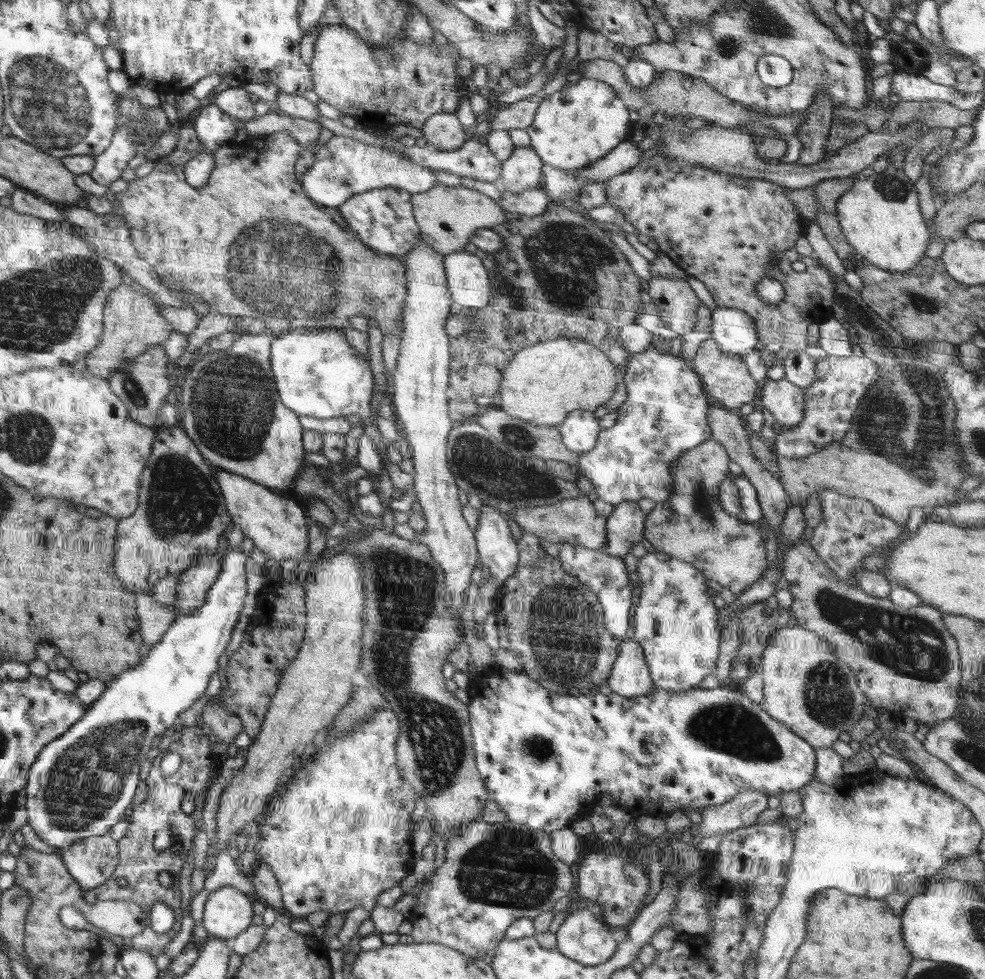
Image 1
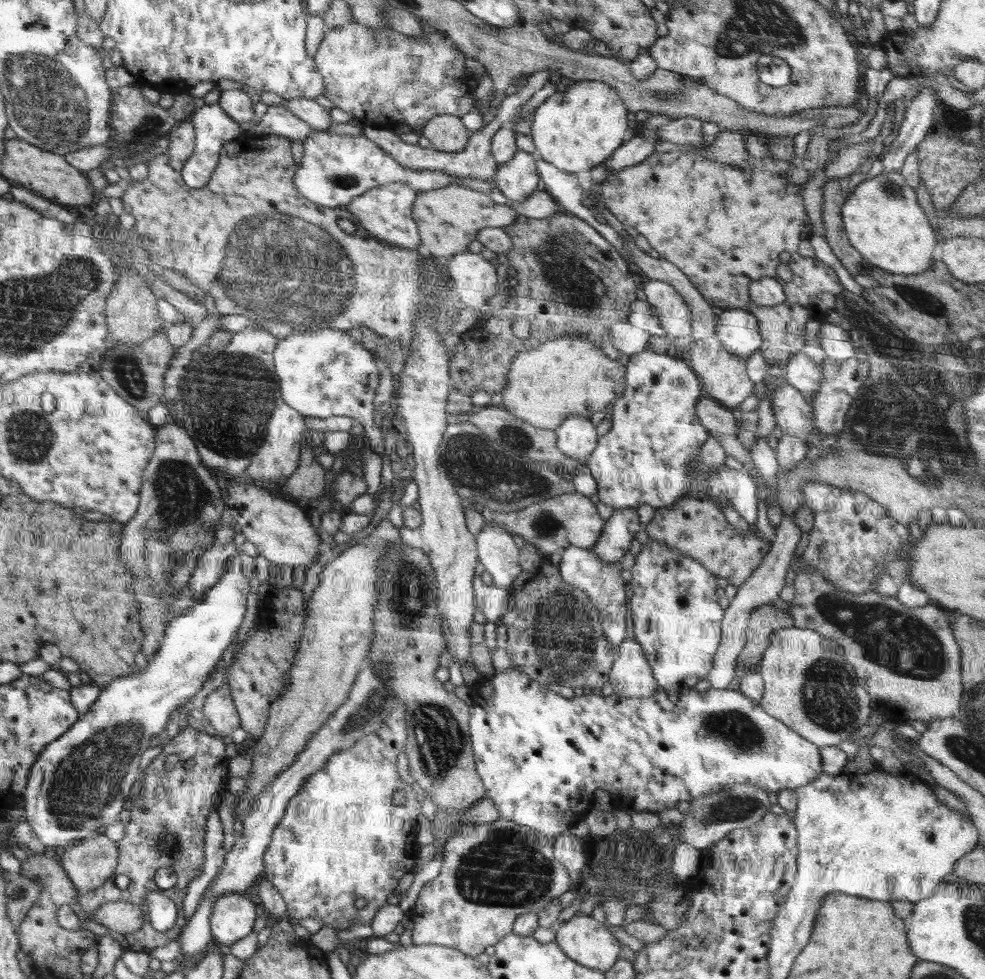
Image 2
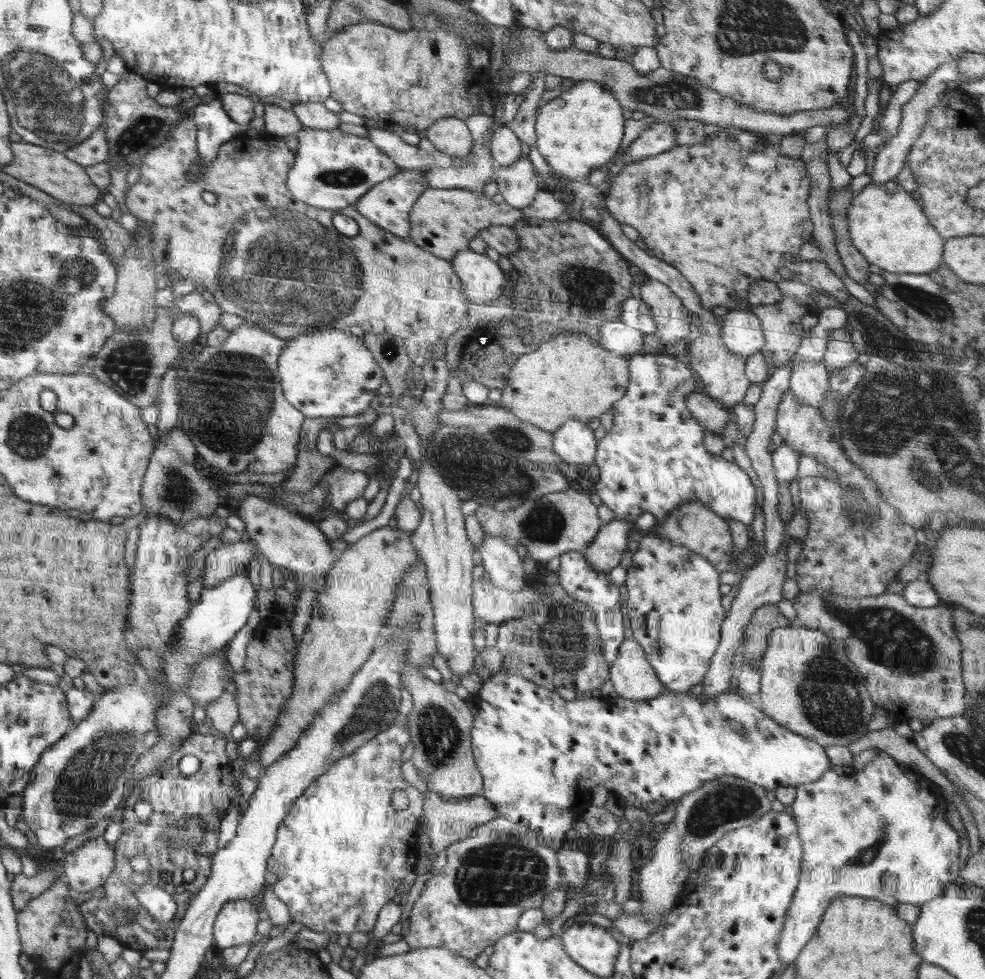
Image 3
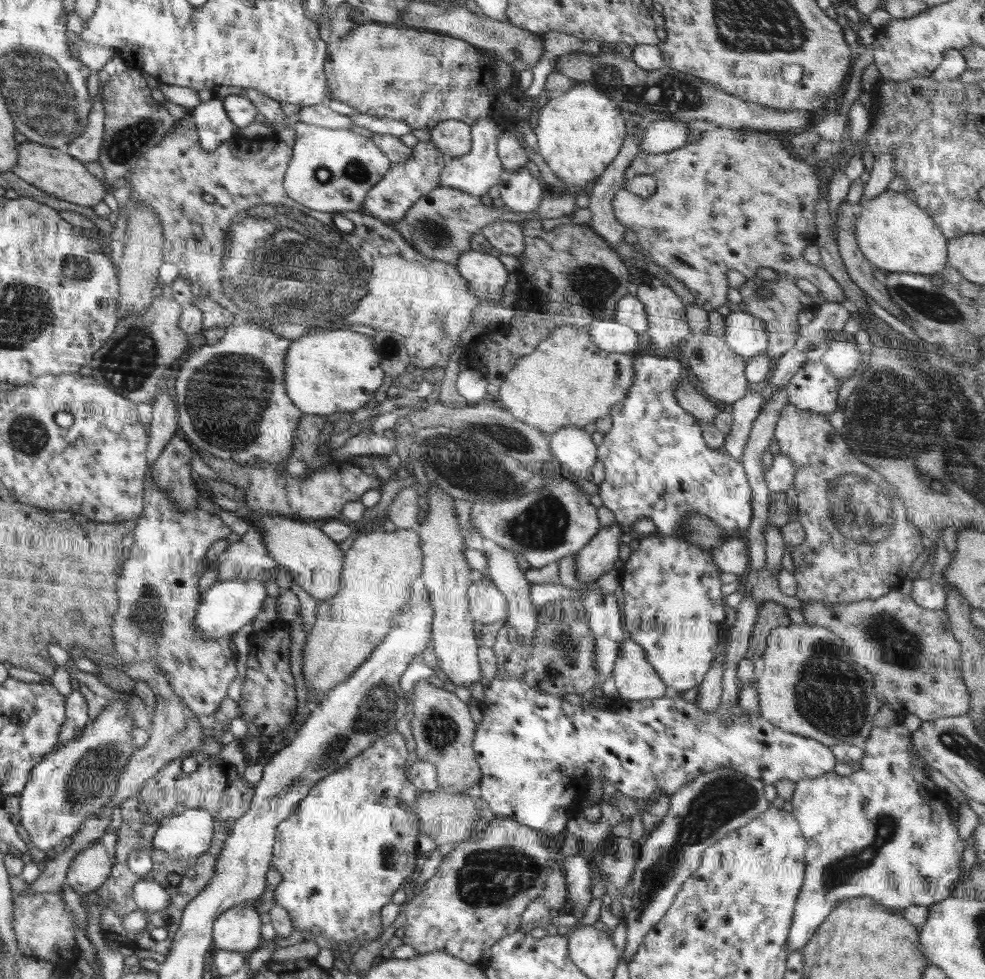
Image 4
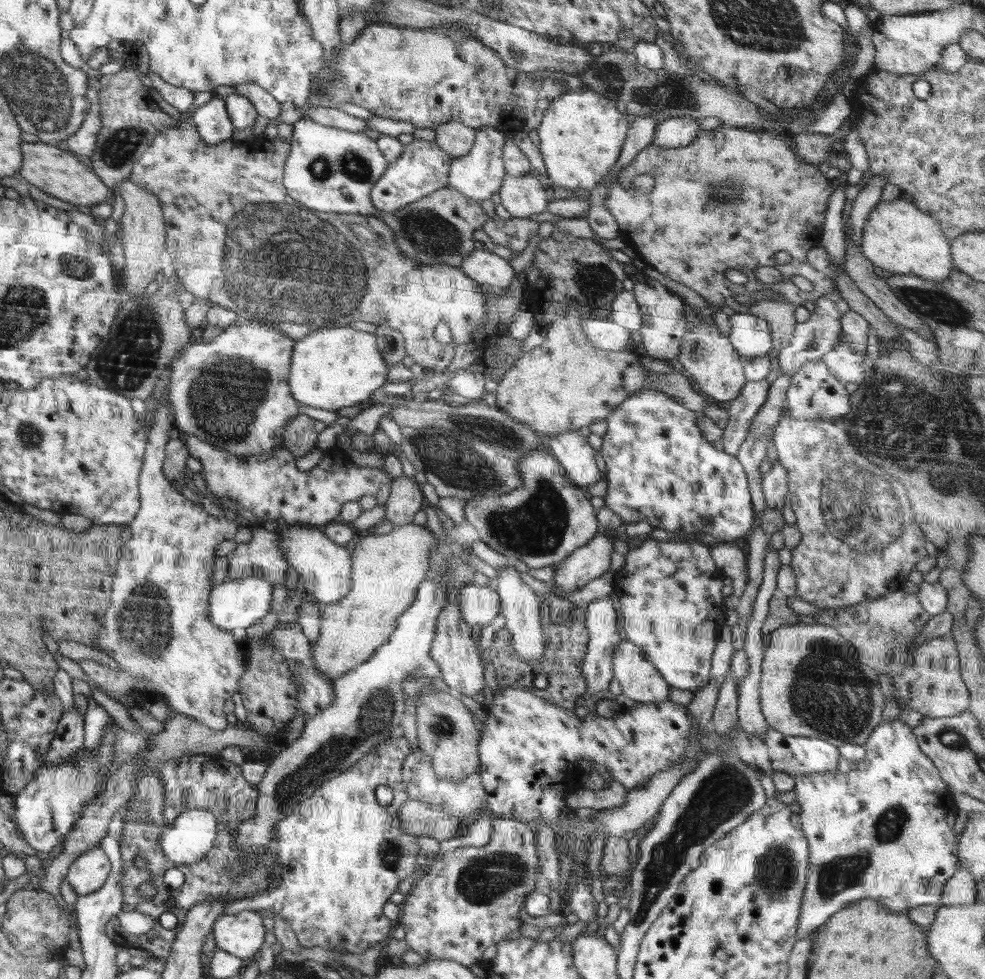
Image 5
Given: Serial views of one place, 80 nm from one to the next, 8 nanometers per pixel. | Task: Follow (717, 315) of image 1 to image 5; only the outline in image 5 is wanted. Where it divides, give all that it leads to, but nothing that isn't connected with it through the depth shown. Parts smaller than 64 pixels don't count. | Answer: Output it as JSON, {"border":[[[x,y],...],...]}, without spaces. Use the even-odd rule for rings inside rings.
{"border":[[[744,313],[730,316],[729,344],[744,360],[764,357],[772,348],[771,330],[766,320]]]}

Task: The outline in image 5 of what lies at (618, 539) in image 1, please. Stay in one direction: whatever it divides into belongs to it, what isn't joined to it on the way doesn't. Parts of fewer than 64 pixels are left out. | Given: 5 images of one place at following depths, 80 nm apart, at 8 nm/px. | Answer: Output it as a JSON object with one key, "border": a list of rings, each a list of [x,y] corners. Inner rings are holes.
{"border":[[[601,529],[590,542],[556,565],[553,586],[558,587],[566,596],[602,576],[610,568],[613,542],[612,536]]]}

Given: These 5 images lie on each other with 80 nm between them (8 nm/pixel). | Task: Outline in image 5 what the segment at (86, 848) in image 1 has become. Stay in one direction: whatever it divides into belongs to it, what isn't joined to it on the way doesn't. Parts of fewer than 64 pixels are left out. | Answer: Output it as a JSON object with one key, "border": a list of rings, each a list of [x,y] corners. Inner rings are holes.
{"border":[[[97,846],[78,856],[69,867],[65,879],[78,897],[94,893],[101,888],[110,874],[110,862],[102,848]]]}

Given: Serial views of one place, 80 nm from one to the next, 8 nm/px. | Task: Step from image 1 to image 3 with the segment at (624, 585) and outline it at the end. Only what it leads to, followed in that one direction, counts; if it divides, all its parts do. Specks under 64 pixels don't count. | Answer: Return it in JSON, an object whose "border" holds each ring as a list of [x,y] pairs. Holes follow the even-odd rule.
{"border":[[[570,552],[560,555],[560,567],[556,574],[560,586],[575,599],[587,604],[594,611],[597,632],[602,641],[603,655],[609,664],[621,653],[624,639],[624,616],[620,604],[620,587],[611,584],[609,573],[597,573],[591,569],[583,552]]]}

